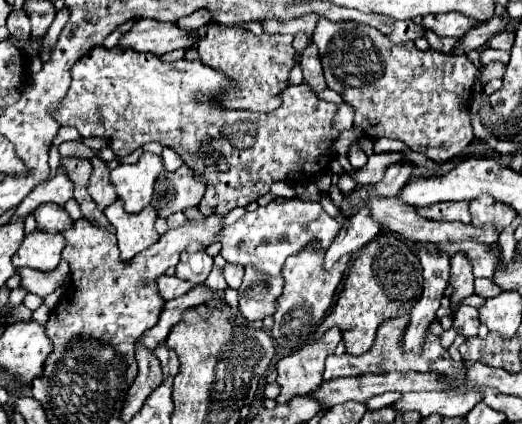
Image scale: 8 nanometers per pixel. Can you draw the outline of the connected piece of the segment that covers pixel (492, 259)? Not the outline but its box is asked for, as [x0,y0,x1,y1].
[438,241,500,279]

